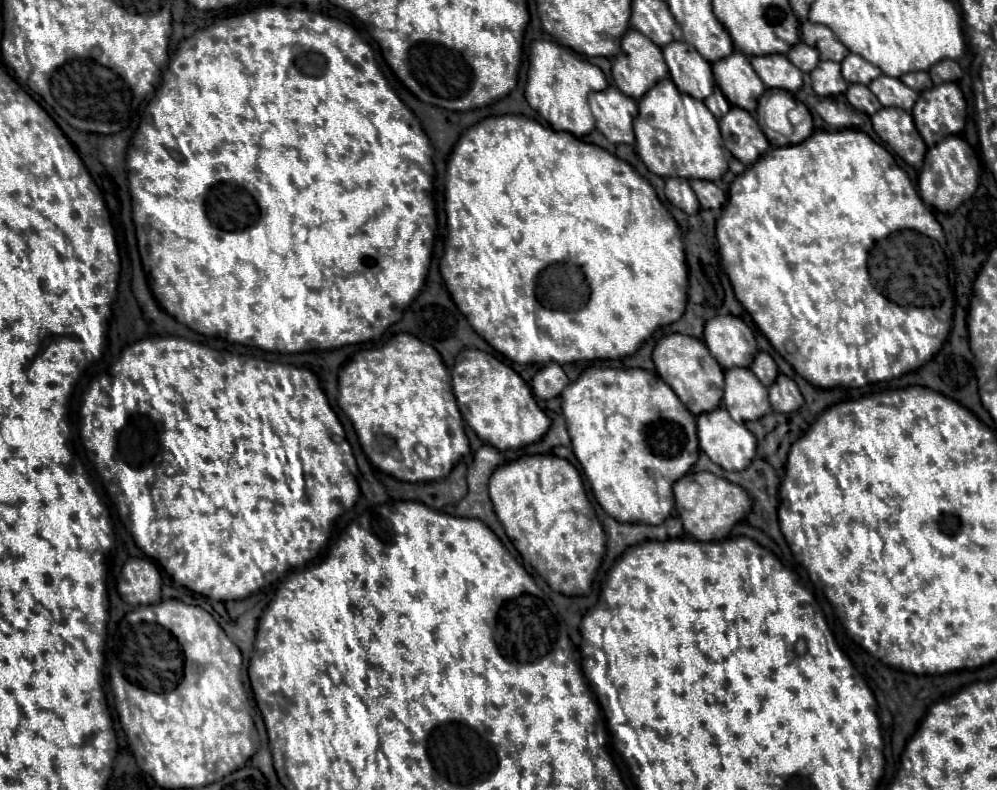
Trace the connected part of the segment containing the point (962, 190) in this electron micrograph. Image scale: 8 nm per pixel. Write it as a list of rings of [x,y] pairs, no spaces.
[[[949,136],[935,144],[925,154],[925,164],[919,174],[919,194],[925,204],[933,206],[939,212],[955,212],[978,187],[980,160],[973,148],[961,136]]]

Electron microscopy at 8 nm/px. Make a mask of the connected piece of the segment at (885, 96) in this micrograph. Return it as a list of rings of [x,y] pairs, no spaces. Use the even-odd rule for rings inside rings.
[[[881,74],[877,80],[873,80],[873,84],[869,84],[869,88],[883,106],[897,106],[903,110],[911,110],[919,96],[909,86],[905,86],[899,78],[885,76],[885,74]]]

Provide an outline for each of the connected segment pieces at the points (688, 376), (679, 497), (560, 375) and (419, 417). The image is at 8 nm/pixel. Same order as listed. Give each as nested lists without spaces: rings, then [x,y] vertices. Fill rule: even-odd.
[[[669,334],[663,336],[655,350],[653,350],[653,362],[655,370],[661,380],[665,380],[673,392],[679,396],[679,400],[697,416],[701,412],[709,412],[721,404],[721,392],[723,392],[723,368],[713,360],[711,352],[705,348],[705,344],[693,336],[685,334]]]
[[[697,472],[697,474],[685,474],[679,478],[673,486],[675,496],[675,508],[683,520],[683,528],[687,534],[691,534],[695,540],[721,540],[729,536],[731,528],[745,518],[745,514],[751,510],[749,496],[735,484],[725,482],[723,478],[713,476],[711,472]],[[695,490],[699,496],[695,498]]]
[[[549,362],[547,366],[543,366],[531,380],[531,388],[535,392],[535,396],[549,400],[561,394],[561,390],[569,384],[567,374],[563,372],[563,368],[559,364]]]
[[[401,332],[387,344],[373,350],[361,350],[349,359],[339,372],[339,406],[353,422],[361,448],[367,458],[383,472],[403,482],[433,482],[447,476],[464,456],[469,454],[469,440],[465,436],[463,418],[455,398],[451,400],[451,378],[439,356],[431,346]]]

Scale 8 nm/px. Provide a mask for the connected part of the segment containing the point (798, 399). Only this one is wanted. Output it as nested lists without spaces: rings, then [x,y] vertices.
[[[779,374],[769,386],[769,402],[775,412],[793,412],[803,404],[803,396],[789,376]]]

